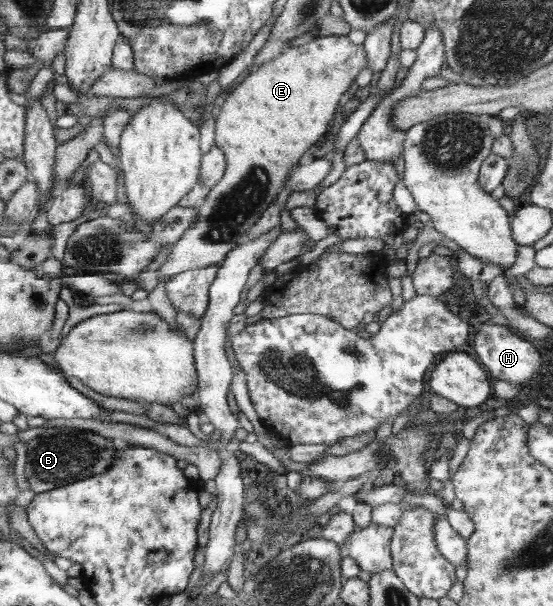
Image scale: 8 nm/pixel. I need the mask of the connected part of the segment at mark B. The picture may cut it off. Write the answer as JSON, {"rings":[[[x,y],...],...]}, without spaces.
{"rings":[[[50,427],[27,443],[25,476],[36,494],[106,472],[121,444],[100,434],[72,427]]]}

